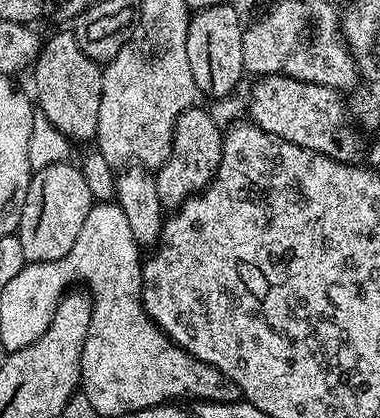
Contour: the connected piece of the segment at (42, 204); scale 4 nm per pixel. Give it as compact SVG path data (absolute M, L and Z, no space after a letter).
M67 160L35 170L22 203L18 230L25 262L62 259L74 247L74 239L78 239L78 231L82 231L82 223L93 204L90 186L82 179L79 164Z

